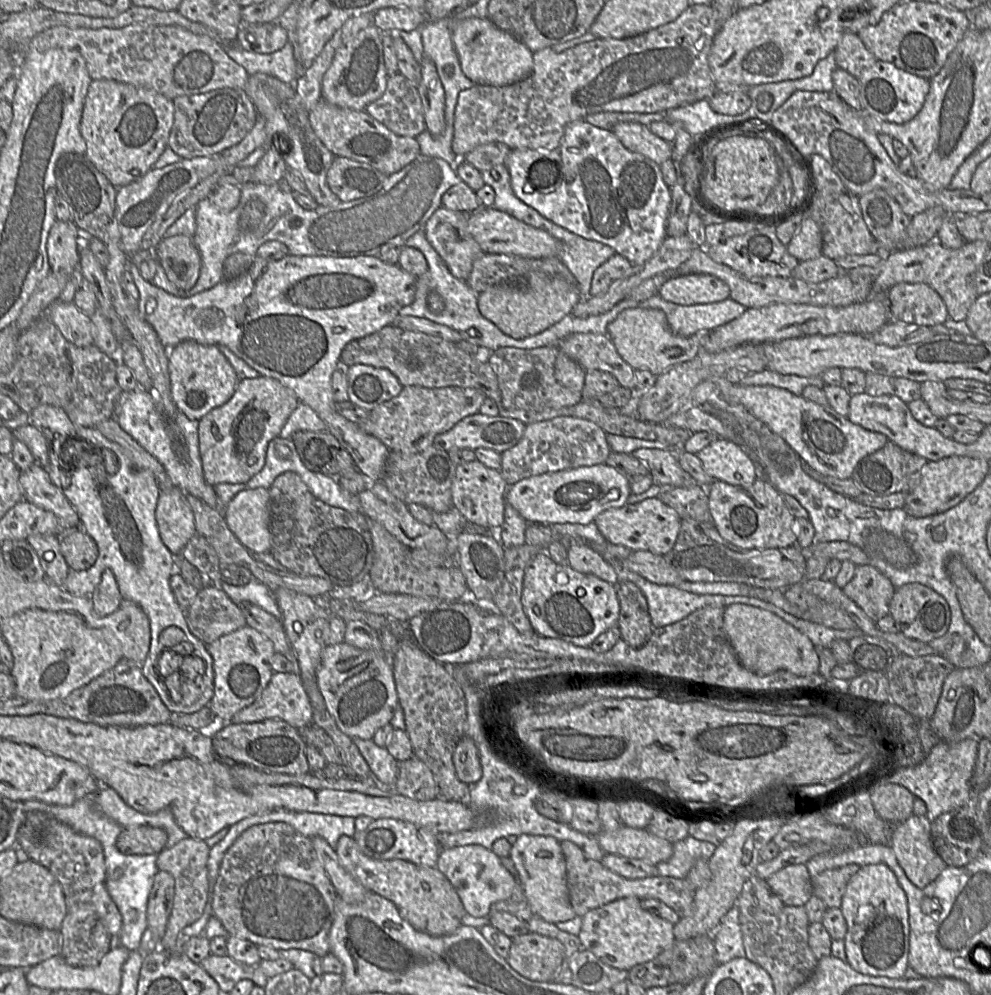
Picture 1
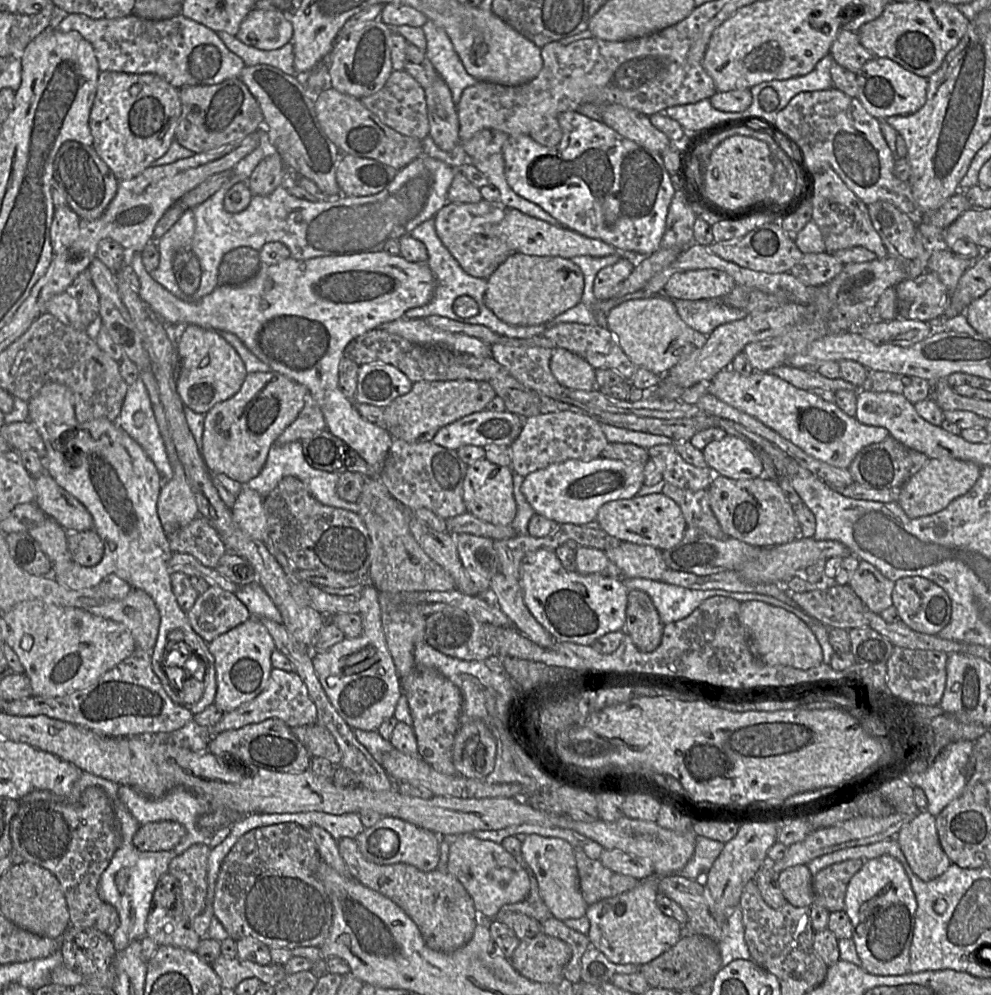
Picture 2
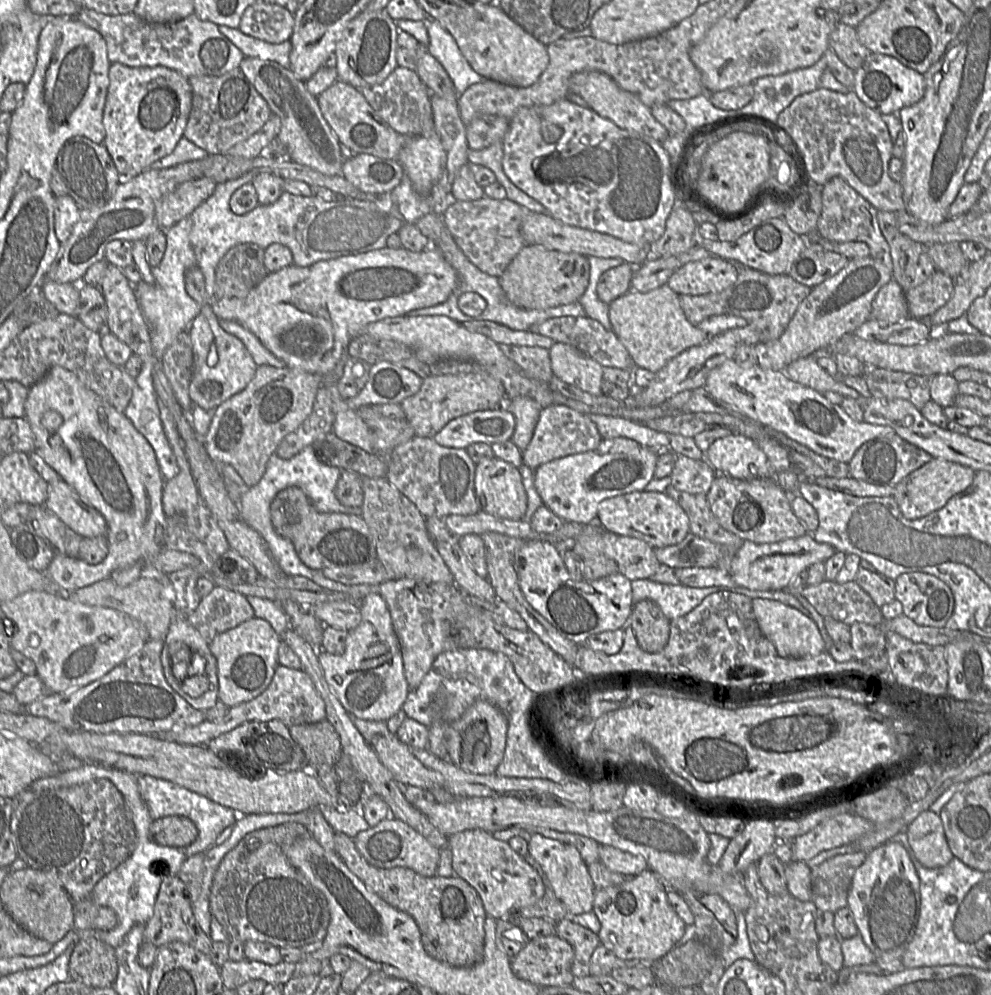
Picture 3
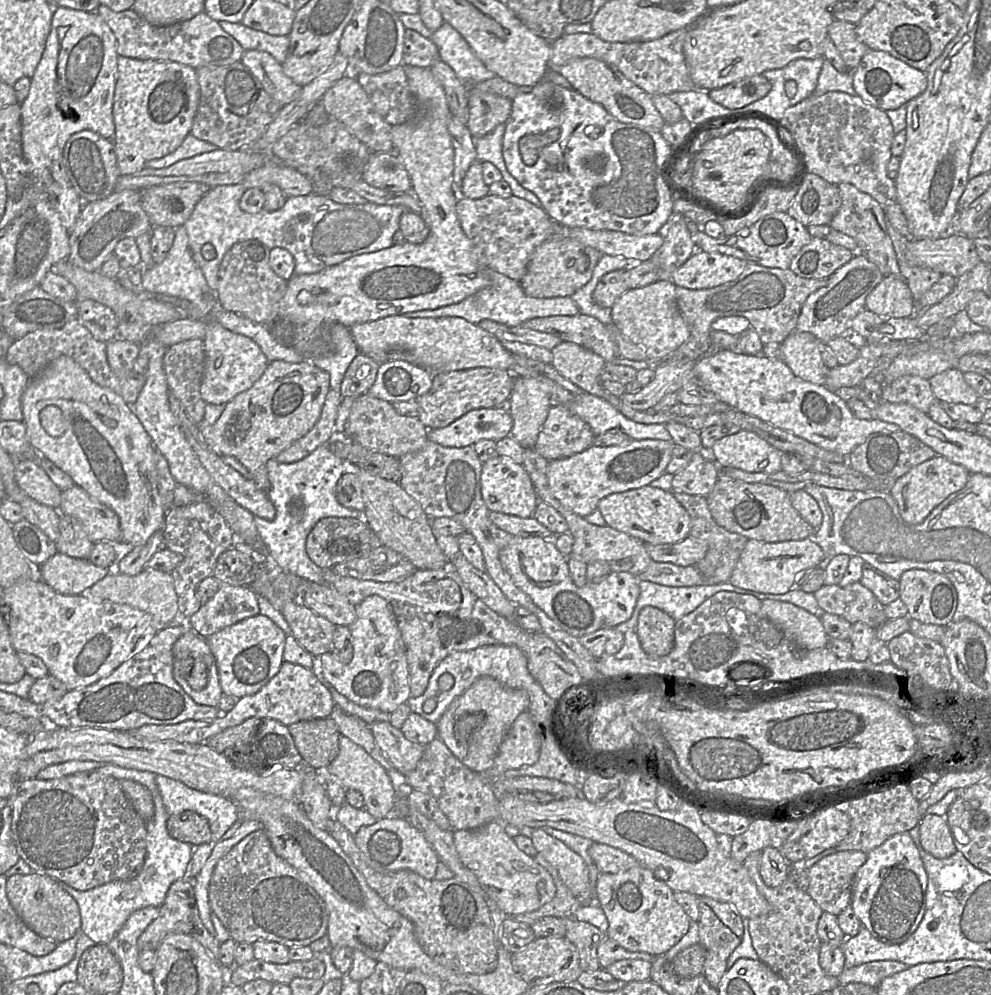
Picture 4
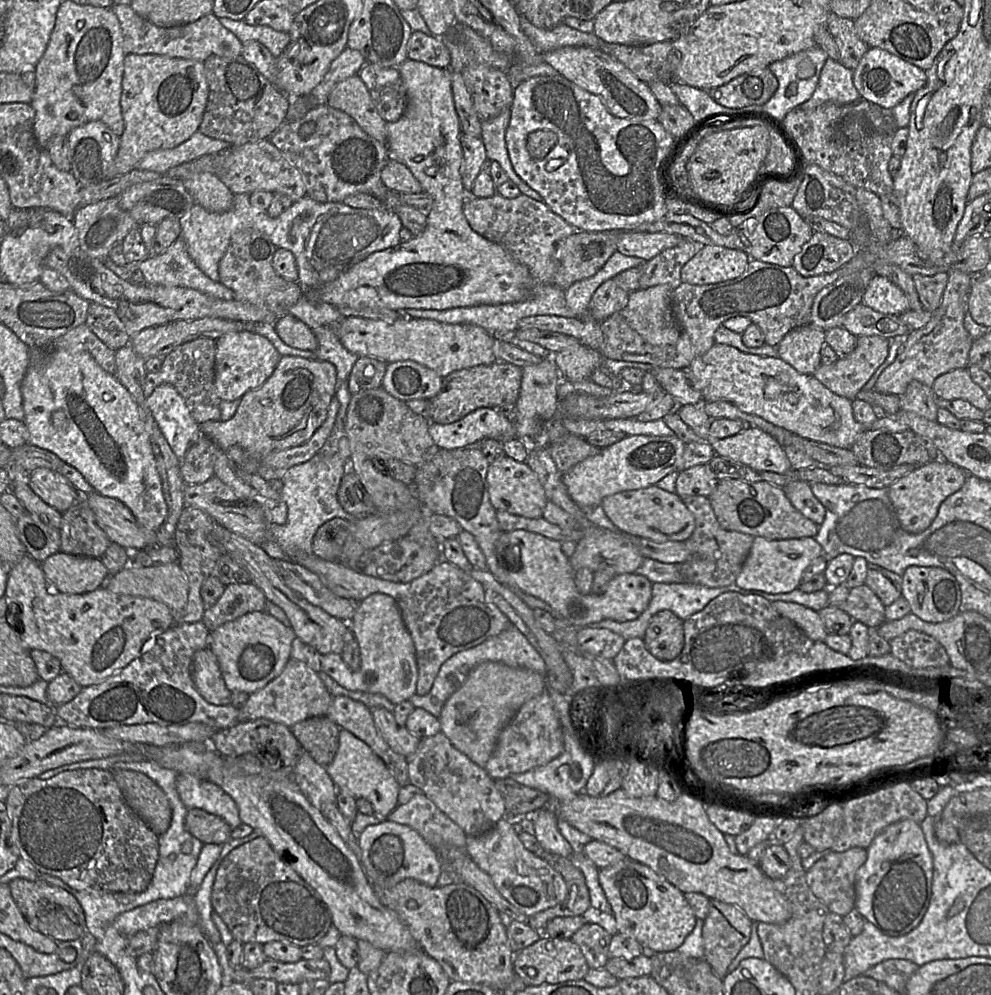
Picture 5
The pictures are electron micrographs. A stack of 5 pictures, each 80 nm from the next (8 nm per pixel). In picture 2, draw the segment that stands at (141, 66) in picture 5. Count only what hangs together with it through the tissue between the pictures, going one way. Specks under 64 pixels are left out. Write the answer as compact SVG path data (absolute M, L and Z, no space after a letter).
M100 71L89 115L92 146L118 181L130 180L167 152L180 115L179 89L162 77L152 73Z

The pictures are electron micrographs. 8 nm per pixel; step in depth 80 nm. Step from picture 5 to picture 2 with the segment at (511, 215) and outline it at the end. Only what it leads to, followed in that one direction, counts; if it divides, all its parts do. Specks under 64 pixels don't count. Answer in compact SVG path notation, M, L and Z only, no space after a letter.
M482 199L477 203L447 203L433 217L439 239L467 274L488 279L513 253L500 237L498 224L504 213L499 203Z

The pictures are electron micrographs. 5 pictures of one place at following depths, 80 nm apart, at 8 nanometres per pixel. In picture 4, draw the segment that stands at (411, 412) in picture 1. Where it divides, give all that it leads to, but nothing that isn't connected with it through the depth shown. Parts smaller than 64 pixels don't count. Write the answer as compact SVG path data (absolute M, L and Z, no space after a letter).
M473 368L433 374L430 390L417 399L417 417L428 430L444 428L471 410L494 408L509 399L515 380L512 373L499 368Z

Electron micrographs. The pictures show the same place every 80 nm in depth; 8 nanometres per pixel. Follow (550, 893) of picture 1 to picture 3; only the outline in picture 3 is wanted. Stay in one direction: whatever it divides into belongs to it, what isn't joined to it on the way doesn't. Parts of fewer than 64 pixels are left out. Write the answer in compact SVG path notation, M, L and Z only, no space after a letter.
M534 833L528 840L528 852L539 863L555 896L565 905L569 915L592 911L595 888L579 851L572 845Z

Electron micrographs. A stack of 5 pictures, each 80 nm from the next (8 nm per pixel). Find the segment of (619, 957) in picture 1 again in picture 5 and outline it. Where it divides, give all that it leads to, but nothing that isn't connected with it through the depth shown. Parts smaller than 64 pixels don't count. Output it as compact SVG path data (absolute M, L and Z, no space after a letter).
M626 857L615 865L599 869L598 879L611 906L618 932L635 938L656 953L677 950L696 925L697 918L684 893L644 864Z

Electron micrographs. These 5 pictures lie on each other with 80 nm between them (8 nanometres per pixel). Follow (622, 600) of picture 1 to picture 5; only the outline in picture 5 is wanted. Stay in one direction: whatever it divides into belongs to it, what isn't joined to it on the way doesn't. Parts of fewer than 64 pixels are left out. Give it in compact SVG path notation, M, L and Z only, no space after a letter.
M669 610L652 616L643 637L647 651L660 661L671 661L684 647L683 621Z

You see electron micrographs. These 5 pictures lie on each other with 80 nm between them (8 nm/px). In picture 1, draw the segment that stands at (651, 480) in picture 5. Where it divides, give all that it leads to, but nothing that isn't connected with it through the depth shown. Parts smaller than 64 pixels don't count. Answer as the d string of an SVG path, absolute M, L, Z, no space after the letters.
M604 463L523 479L508 487L505 500L528 523L588 525L600 513L623 507L630 495L629 478Z

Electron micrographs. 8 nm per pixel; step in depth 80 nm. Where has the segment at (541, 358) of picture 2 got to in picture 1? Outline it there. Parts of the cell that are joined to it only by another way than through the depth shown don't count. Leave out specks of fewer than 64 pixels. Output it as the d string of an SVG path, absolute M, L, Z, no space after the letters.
M546 346L534 349L503 347L492 352L489 363L498 377L502 402L508 409L542 411L574 406L582 401L582 392L560 384L554 375L554 364L561 351Z

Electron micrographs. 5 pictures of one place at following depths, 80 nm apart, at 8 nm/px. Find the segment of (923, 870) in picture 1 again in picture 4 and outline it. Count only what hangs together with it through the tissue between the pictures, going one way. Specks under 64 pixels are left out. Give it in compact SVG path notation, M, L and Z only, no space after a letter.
M924 814L919 827L920 846L937 859L945 859L956 851L946 815Z

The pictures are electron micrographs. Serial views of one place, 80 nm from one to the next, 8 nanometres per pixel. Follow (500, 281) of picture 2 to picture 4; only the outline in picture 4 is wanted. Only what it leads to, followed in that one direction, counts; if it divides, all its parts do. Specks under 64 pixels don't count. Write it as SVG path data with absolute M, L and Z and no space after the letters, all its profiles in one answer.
M551 237L532 254L525 275L519 281L525 294L534 298L570 297L591 279L603 254L569 237Z

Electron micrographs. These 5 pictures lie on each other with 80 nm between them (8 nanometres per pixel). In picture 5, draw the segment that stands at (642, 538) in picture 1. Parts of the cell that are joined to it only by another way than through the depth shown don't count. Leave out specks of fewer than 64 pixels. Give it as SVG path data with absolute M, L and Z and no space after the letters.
M656 485L638 490L627 490L605 497L600 504L610 521L623 534L643 537L655 542L685 542L693 533L693 514L676 493Z

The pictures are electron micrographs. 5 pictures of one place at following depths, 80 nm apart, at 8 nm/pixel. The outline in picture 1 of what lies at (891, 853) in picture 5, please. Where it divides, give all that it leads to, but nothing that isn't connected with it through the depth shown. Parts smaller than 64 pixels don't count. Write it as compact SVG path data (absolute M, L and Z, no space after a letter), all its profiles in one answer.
M883 863L861 867L848 882L840 910L847 923L846 962L864 975L904 978L908 968L909 913L907 897L892 870Z

